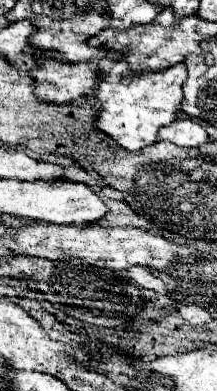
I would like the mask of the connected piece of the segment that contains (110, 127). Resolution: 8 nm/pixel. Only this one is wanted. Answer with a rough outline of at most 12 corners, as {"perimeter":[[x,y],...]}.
{"perimeter":[[127,55],[97,87],[95,125],[127,151],[181,115],[187,65],[133,73]]}

